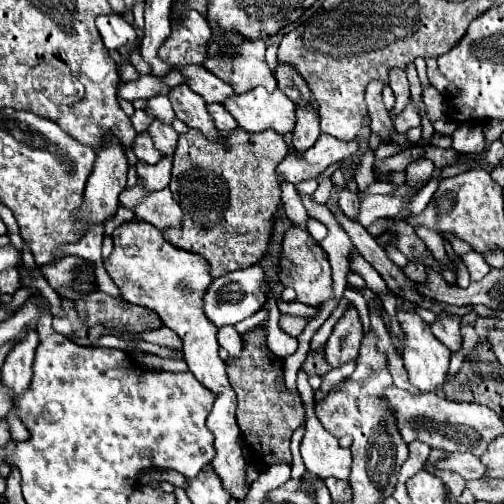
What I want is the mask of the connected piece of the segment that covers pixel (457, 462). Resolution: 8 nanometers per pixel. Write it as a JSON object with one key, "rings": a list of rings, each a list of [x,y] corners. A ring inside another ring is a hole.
{"rings":[[[450,454],[448,458],[444,458],[444,462],[436,464],[442,470],[452,470],[458,472],[462,478],[466,480],[478,480],[486,474],[486,466],[480,462],[480,458],[476,458],[474,454]]]}

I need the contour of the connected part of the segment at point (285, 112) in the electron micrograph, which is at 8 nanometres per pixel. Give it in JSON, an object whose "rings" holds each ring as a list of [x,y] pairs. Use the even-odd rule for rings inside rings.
{"rings":[[[254,88],[248,94],[228,98],[224,108],[246,132],[274,130],[278,134],[288,134],[294,130],[296,104],[278,88],[274,92]]]}

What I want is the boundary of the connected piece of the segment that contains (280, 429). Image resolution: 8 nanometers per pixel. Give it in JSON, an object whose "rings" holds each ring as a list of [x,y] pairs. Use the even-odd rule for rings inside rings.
{"rings":[[[258,324],[254,330],[248,330],[242,336],[244,348],[242,356],[232,360],[226,368],[228,380],[232,390],[238,396],[238,410],[236,410],[236,422],[242,432],[244,444],[250,452],[250,466],[256,466],[260,472],[268,470],[272,464],[292,464],[290,454],[290,436],[294,430],[298,430],[304,424],[304,404],[300,396],[282,396],[280,384],[284,382],[284,362],[270,354],[266,346],[266,328],[264,324]]]}

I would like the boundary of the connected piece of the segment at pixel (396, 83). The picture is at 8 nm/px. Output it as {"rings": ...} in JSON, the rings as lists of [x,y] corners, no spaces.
{"rings":[[[392,70],[390,72],[390,88],[392,88],[394,96],[396,96],[396,106],[392,108],[390,114],[392,114],[392,118],[396,118],[404,110],[404,106],[408,104],[408,100],[410,100],[408,78],[406,78],[406,74],[402,70]]]}

